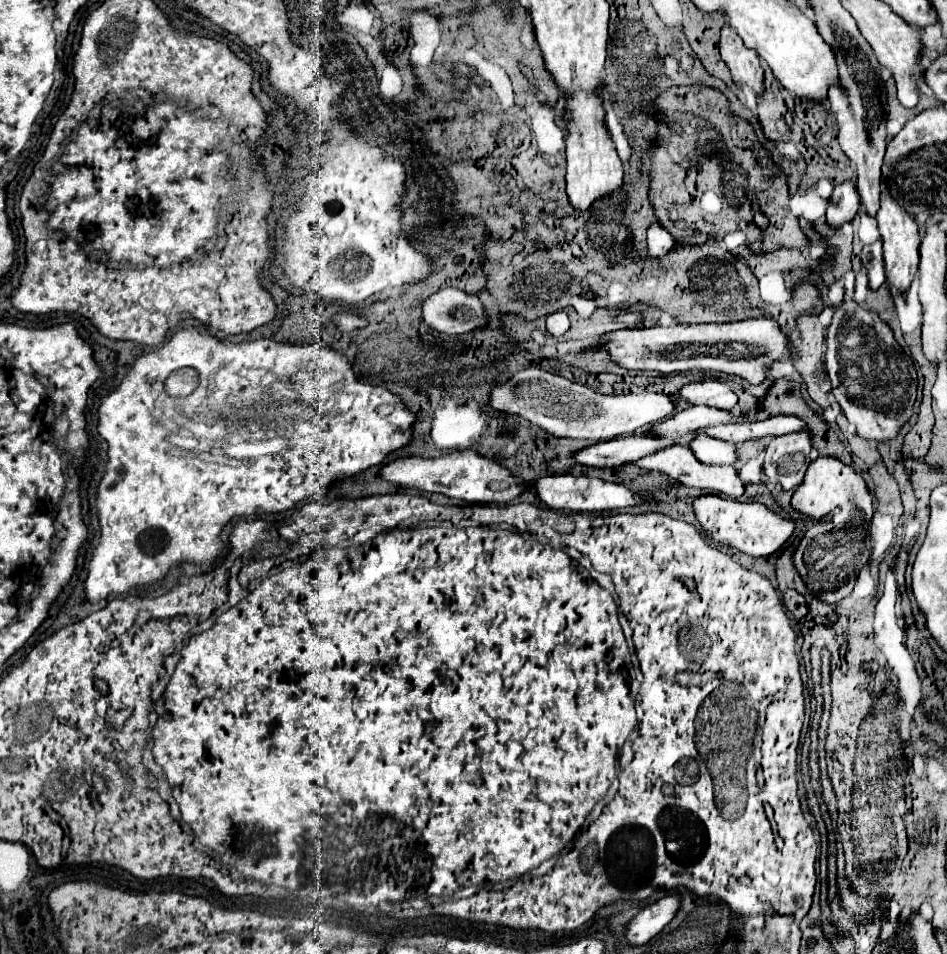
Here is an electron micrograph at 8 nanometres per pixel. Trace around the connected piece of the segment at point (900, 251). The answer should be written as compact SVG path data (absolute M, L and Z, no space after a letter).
M882 190L880 194L880 210L876 212L876 222L878 222L878 230L882 236L882 244L884 244L884 262L886 262L886 276L890 286L896 286L902 294L908 292L912 276L918 268L918 246L920 246L920 234L918 234L918 226L914 222L914 216L910 216L892 196L888 190Z

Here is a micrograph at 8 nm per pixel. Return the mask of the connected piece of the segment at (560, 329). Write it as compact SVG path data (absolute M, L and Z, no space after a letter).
M554 312L546 320L546 330L552 336L562 336L562 334L568 332L568 328L570 328L570 320L568 320L566 312Z

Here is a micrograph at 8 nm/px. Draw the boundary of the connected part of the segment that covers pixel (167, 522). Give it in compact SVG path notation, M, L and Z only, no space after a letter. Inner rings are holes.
M184 326L180 332L176 332L164 346L158 350L152 350L144 356L138 356L136 362L132 364L130 372L122 378L122 382L102 398L102 404L98 408L98 434L106 440L108 444L108 460L106 460L106 472L98 484L96 490L96 510L98 510L98 520L100 520L100 542L92 552L92 560L88 566L88 576L86 576L86 590L82 602L100 602L108 596L120 596L126 594L130 588L140 588L140 590L150 590L156 588L158 582L162 582L170 568L190 562L190 564L208 564L214 566L216 560L220 558L224 550L224 542L220 540L222 528L234 520L234 518L244 518L244 516L258 516L258 514L280 514L290 508L294 508L298 502L308 500L308 498L326 498L332 484L342 478L352 478L372 466L380 466L384 458L390 452L396 452L412 442L412 424L418 420L418 416L408 410L404 400L384 386L370 386L362 384L356 380L352 366L346 356L338 354L336 350L328 348L324 342L314 342L308 346L294 346L294 344L282 344L274 340L250 340L250 342L226 342L218 340L216 336L210 334L210 330L204 326ZM180 368L194 368L200 372L200 384L198 388L184 396L184 398L172 398L164 392L164 382L166 378Z

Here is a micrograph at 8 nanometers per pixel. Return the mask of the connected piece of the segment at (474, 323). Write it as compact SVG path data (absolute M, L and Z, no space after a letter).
M442 288L440 292L432 294L426 302L424 302L424 308L422 308L422 318L424 322L442 332L442 334L468 334L468 332L474 332L474 330L482 330L488 326L488 314L484 310L484 304L478 300L478 296L470 296L458 288Z

